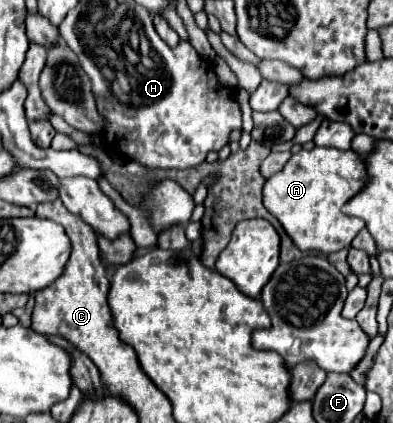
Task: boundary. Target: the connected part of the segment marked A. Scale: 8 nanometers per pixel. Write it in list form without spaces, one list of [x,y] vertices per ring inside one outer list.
[[[314,147],[312,151],[300,151],[290,157],[290,161],[284,165],[282,171],[272,175],[264,185],[264,207],[282,223],[286,233],[292,237],[296,247],[300,251],[322,251],[322,253],[334,253],[344,247],[350,247],[352,239],[358,235],[358,231],[364,227],[364,221],[358,217],[350,217],[342,211],[342,207],[360,193],[370,181],[368,169],[366,169],[366,157],[356,153],[354,149],[336,149],[336,147]]]

